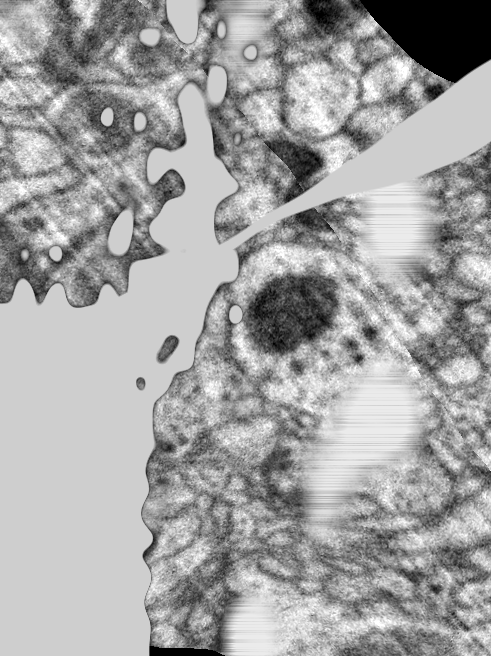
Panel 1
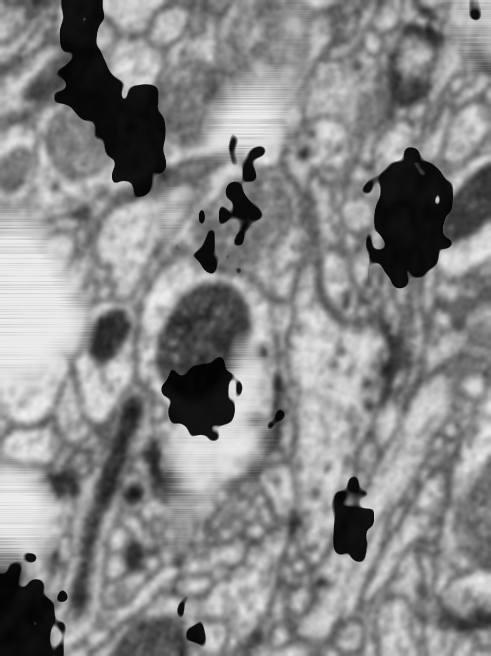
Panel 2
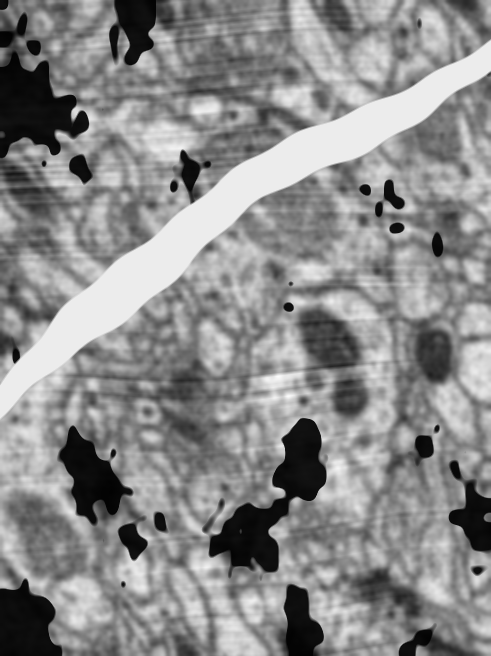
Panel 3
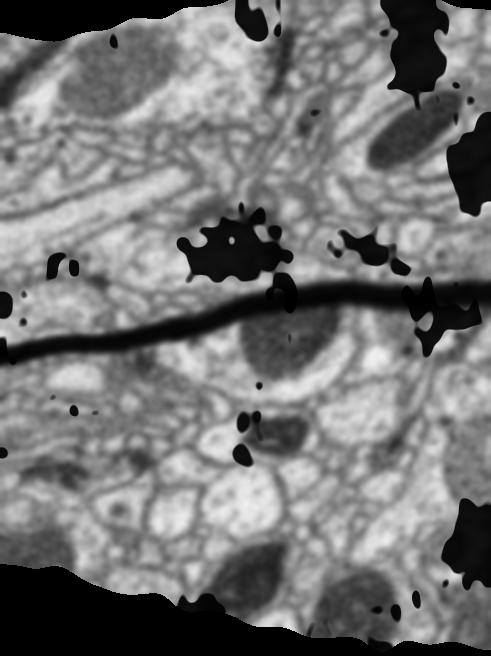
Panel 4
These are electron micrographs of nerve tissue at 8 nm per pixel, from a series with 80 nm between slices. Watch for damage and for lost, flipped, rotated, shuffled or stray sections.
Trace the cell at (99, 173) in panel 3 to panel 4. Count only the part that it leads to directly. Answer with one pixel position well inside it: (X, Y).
(410, 238)

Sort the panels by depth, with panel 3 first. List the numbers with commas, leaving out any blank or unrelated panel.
3, 1, 4, 2

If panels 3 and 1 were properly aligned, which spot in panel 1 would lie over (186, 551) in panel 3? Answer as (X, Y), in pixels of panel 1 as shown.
(464, 531)

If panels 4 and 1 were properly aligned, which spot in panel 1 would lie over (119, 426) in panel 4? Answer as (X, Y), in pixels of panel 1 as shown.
(453, 223)

